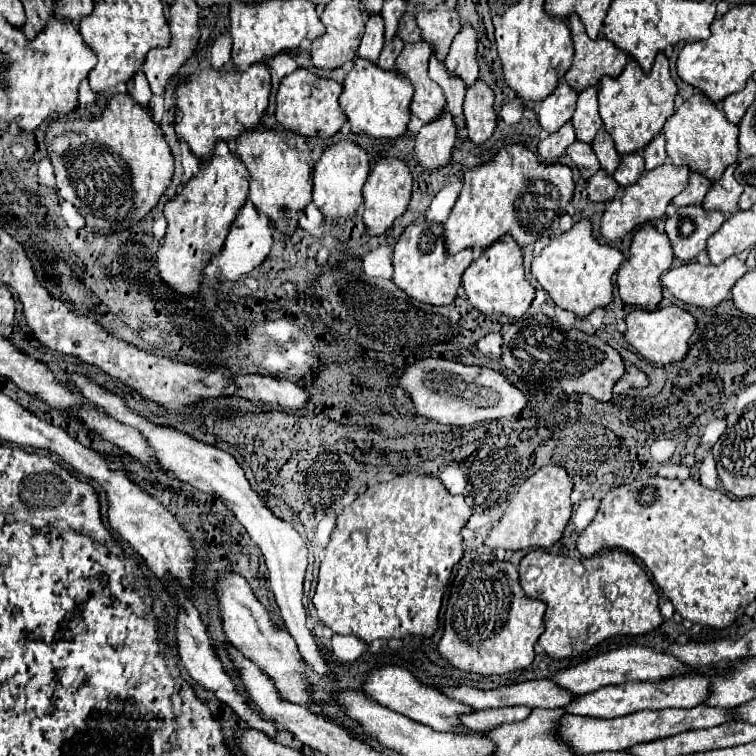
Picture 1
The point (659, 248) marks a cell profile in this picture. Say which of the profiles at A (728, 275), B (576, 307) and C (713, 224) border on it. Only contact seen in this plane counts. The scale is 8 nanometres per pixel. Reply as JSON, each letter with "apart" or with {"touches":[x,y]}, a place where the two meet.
{"A":{"touches":[663,273]},"B":{"touches":[618,270]},"C":{"touches":[669,245]}}

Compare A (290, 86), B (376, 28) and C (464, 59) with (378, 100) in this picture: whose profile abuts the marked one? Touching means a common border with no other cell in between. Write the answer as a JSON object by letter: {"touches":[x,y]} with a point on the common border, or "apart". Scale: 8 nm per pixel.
{"A":{"touches":[339,103]},"B":{"touches":[366,59]},"C":"apart"}

